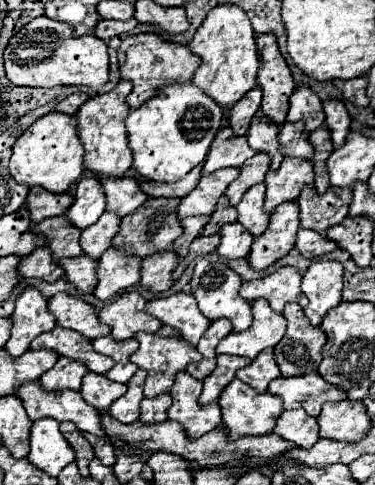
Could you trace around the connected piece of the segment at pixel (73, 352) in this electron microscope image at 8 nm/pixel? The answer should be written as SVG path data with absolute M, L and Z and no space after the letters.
M55 326L51 332L39 334L33 342L31 342L33 350L39 348L49 348L49 350L57 350L61 356L73 358L83 362L91 372L99 372L99 374L107 374L115 362L109 356L103 356L99 352L93 350L91 340L85 338L83 334L69 330L69 328L61 328Z

